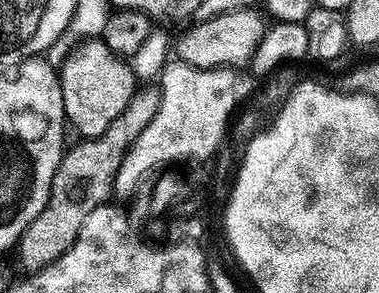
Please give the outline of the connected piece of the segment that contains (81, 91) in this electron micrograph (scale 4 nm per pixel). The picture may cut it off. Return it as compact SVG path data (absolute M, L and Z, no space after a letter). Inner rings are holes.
M103 39L81 42L59 66L58 76L64 116L67 124L80 132L81 138L100 137L130 103L138 90L138 82L127 60L112 53Z

